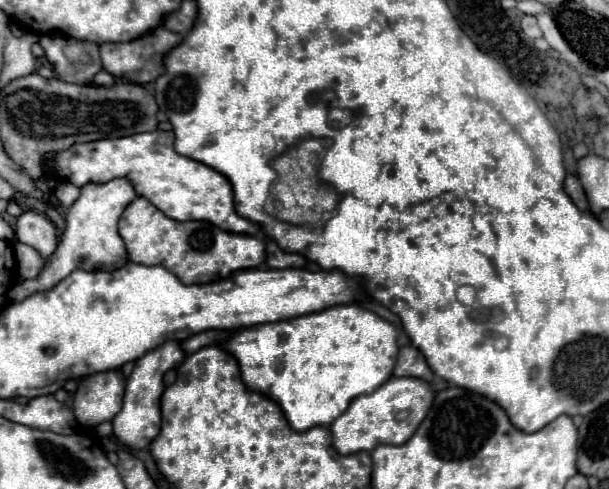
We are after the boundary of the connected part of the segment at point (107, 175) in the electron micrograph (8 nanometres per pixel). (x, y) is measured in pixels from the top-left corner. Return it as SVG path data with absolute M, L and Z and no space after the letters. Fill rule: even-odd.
M155 130L145 134L133 134L125 138L107 138L97 142L73 144L65 152L55 152L53 176L57 182L71 182L77 188L85 184L105 184L115 178L127 178L135 192L147 198L153 206L161 208L165 216L185 222L185 220L205 220L221 230L237 234L255 234L257 224L241 218L233 208L231 182L217 170L185 158L173 150L173 132Z

